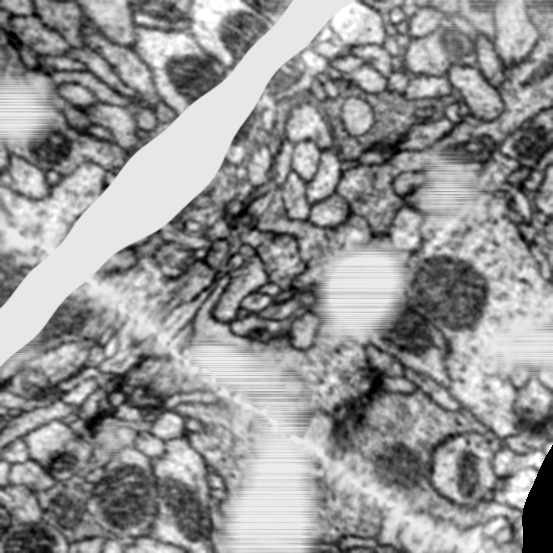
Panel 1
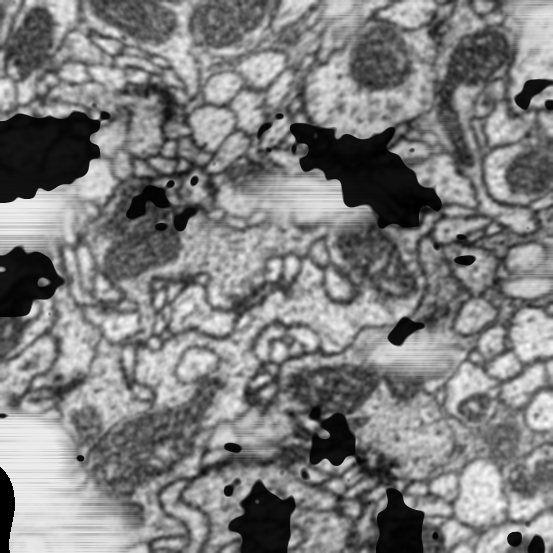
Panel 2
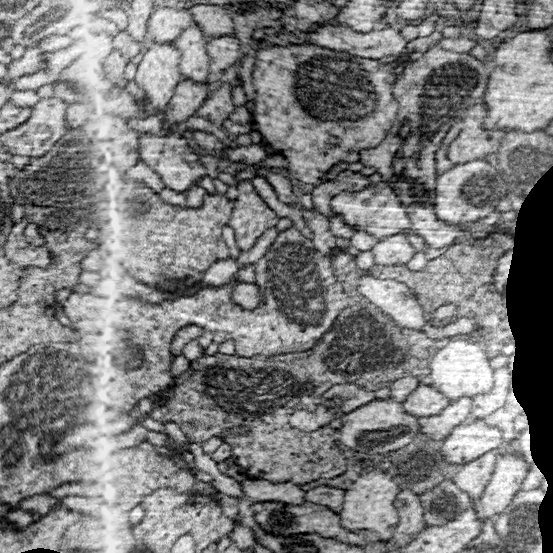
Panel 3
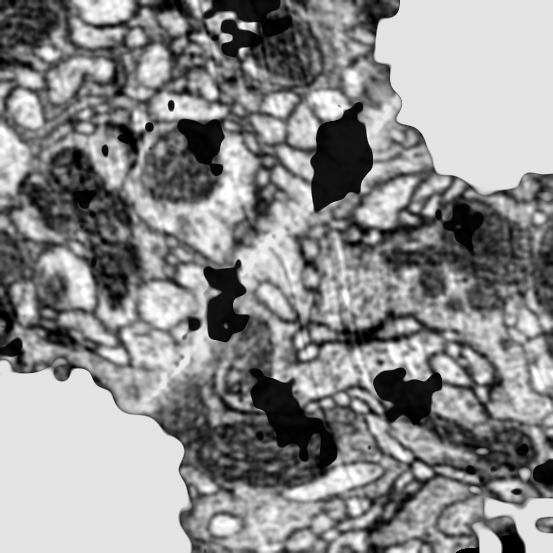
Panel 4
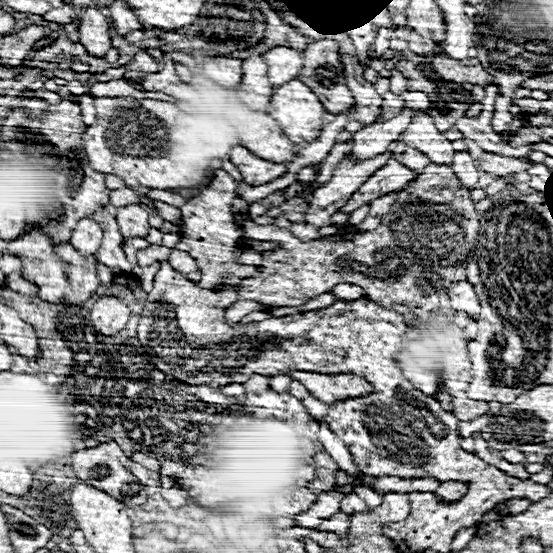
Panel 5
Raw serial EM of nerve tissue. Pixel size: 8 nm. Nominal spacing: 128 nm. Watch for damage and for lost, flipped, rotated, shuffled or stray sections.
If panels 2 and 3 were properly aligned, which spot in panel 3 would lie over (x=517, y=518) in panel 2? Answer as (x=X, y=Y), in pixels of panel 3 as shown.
(x=397, y=549)

